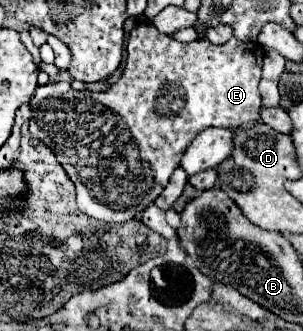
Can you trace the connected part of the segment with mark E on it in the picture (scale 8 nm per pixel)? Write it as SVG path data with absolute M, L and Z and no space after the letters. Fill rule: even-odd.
M137 24L129 34L127 60L133 64L129 64L129 68L125 66L119 82L105 92L97 94L73 90L69 82L61 80L39 86L31 100L33 116L29 120L29 132L53 150L73 180L79 210L103 222L127 222L139 218L141 212L165 190L173 170L179 166L179 158L199 132L205 128L239 128L247 122L259 120L261 110L259 80L263 48L257 42L241 42L231 38L223 46L215 46L209 40L183 44L167 34L161 34L153 24ZM111 170L113 192L95 192Z

